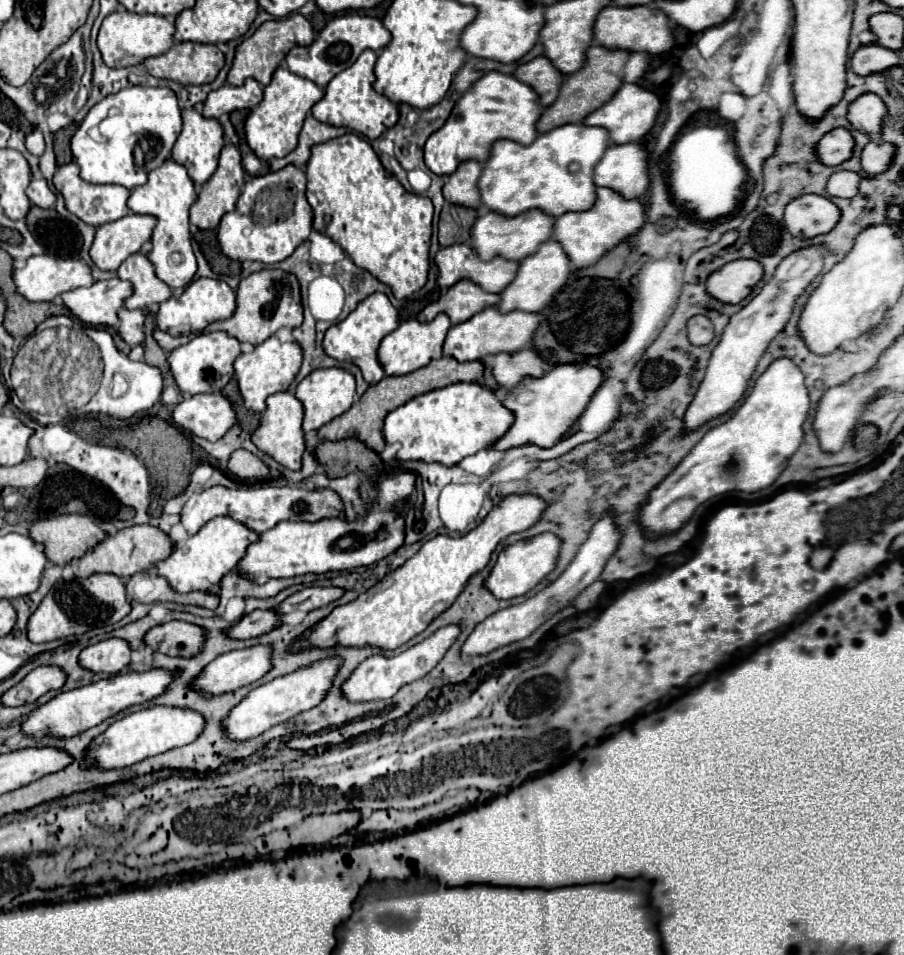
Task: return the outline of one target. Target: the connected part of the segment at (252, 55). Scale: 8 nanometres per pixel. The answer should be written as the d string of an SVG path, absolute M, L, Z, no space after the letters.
M292 14L286 20L270 20L256 28L256 32L248 38L244 38L242 44L236 48L236 56L232 62L232 68L228 72L228 82L234 86L244 84L246 78L258 80L262 86L266 86L272 78L272 72L282 64L284 56L294 46L308 46L314 40L314 32L310 22L302 14Z

